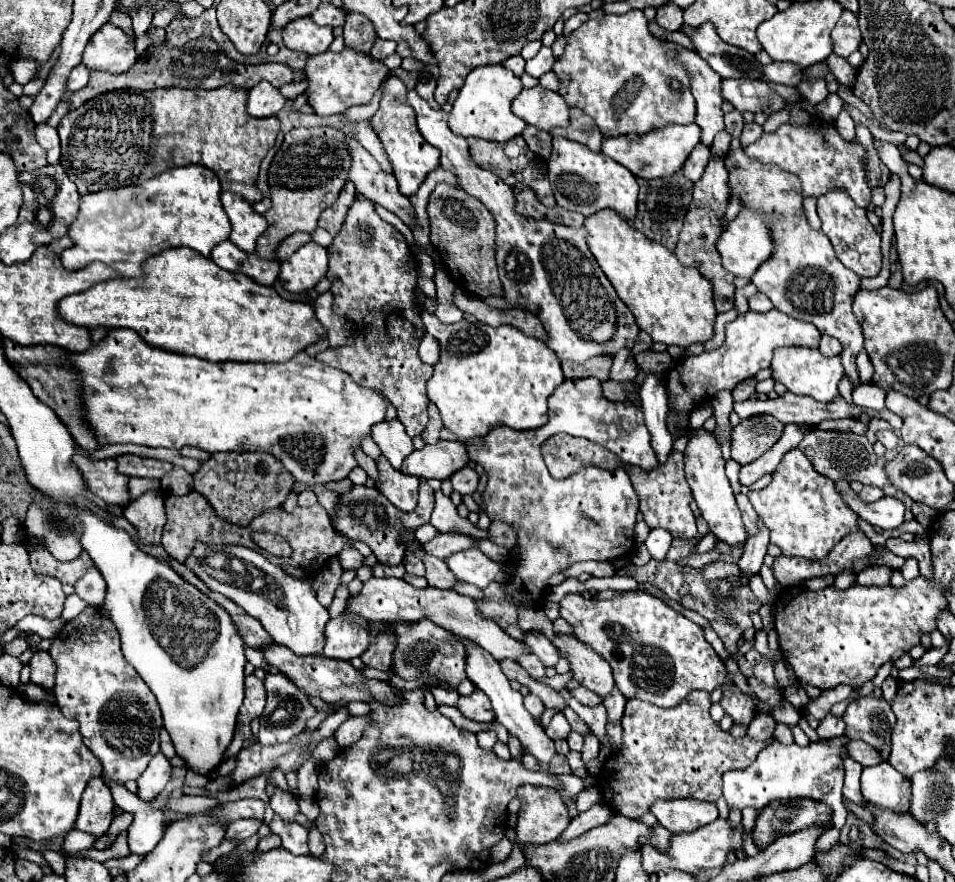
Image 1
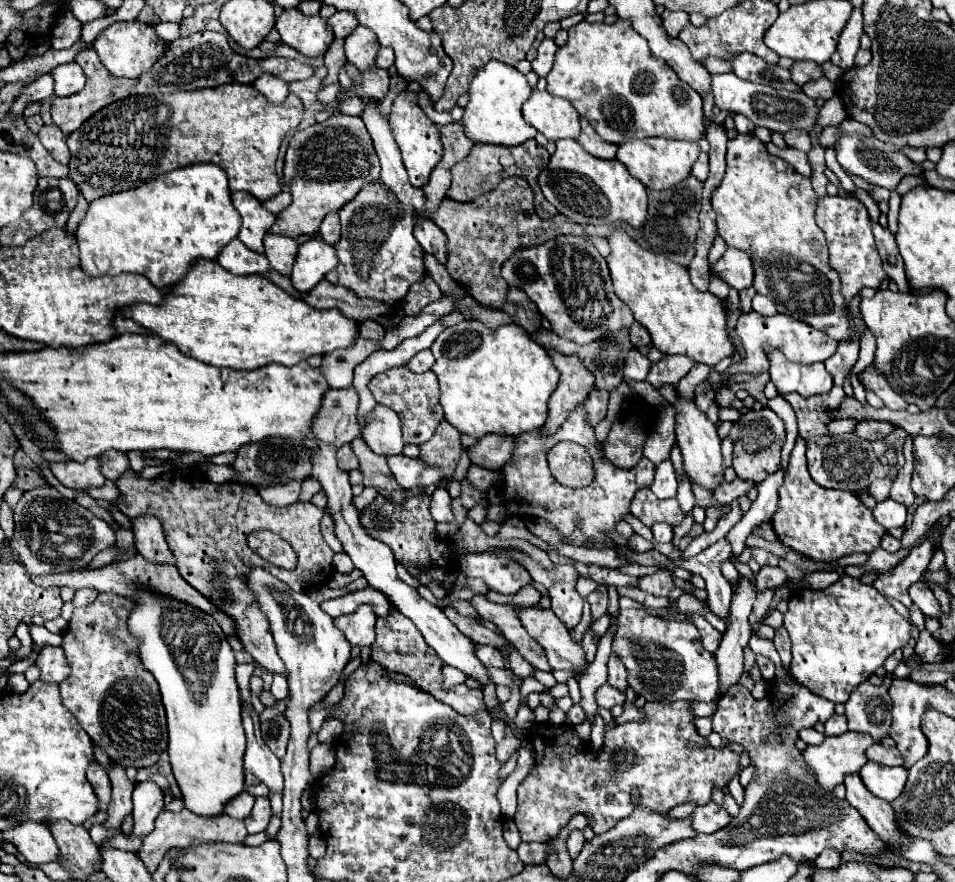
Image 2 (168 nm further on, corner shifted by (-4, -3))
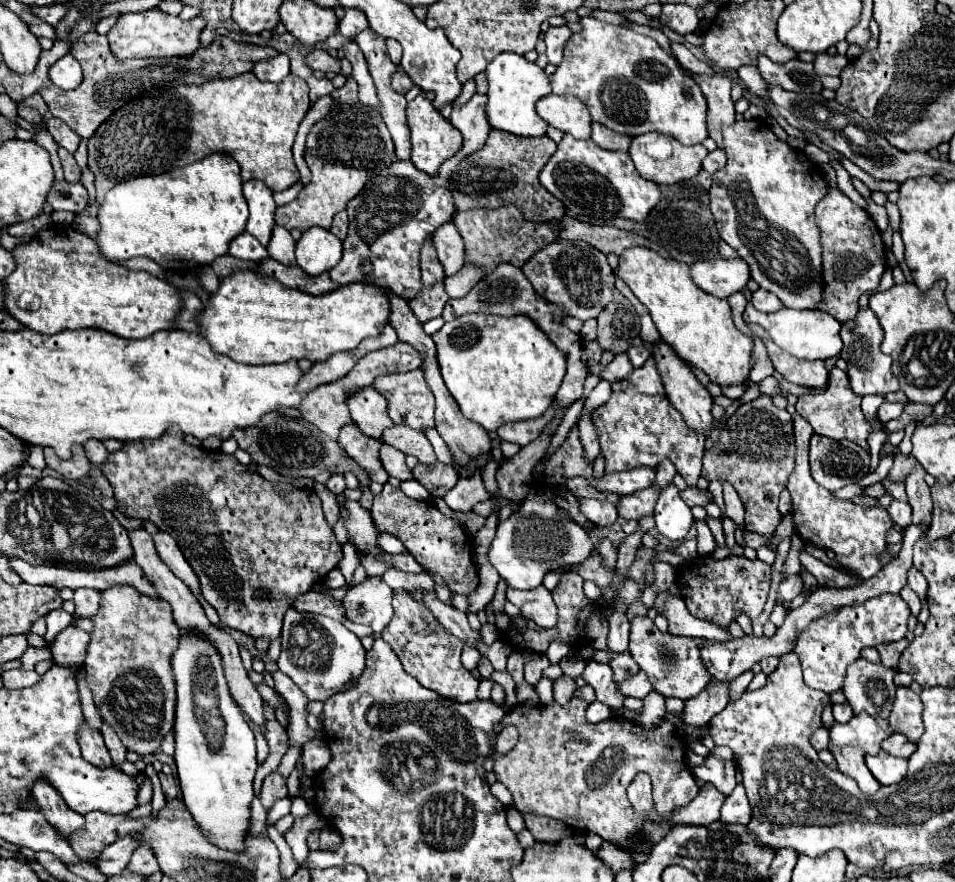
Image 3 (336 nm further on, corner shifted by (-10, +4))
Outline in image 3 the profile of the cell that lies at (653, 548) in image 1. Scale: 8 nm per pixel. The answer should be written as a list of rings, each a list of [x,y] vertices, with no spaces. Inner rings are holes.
[[[668,483],[660,491],[660,499],[654,509],[656,529],[672,539],[672,541],[684,541],[694,517],[690,513],[690,507],[682,501],[680,489],[674,483]]]

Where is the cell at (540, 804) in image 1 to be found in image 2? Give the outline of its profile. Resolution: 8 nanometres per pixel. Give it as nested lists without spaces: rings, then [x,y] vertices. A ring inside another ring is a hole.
[[[646,702],[642,708],[646,712],[646,722],[628,722],[614,726],[604,734],[604,744],[596,756],[588,740],[582,740],[574,726],[570,724],[548,724],[548,722],[534,722],[528,730],[528,740],[534,748],[534,768],[522,780],[518,788],[518,810],[514,814],[514,822],[522,834],[524,842],[546,842],[552,840],[574,814],[584,814],[588,818],[590,828],[594,834],[602,834],[610,830],[618,820],[632,814],[634,806],[630,800],[630,790],[638,788],[642,794],[642,804],[646,804],[654,812],[668,812],[676,804],[672,800],[696,802],[704,806],[712,800],[712,788],[724,788],[740,768],[740,756],[732,750],[716,750],[702,738],[694,728],[694,714],[690,710],[690,702]]]

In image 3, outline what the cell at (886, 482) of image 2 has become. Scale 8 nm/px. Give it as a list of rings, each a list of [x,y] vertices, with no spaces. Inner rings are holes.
[[[896,453],[894,465],[892,465],[890,473],[888,473],[888,479],[890,479],[892,483],[902,483],[904,477],[914,469],[914,463],[916,463],[916,459],[914,459],[912,455],[906,457],[906,455],[902,455],[902,453]]]

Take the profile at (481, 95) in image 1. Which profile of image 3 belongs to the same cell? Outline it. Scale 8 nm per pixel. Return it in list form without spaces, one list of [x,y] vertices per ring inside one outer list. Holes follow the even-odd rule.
[[[500,53],[486,67],[488,77],[488,103],[486,117],[492,129],[514,133],[518,137],[540,137],[546,133],[548,123],[538,117],[536,101],[550,93],[550,81],[546,73],[516,53]]]

